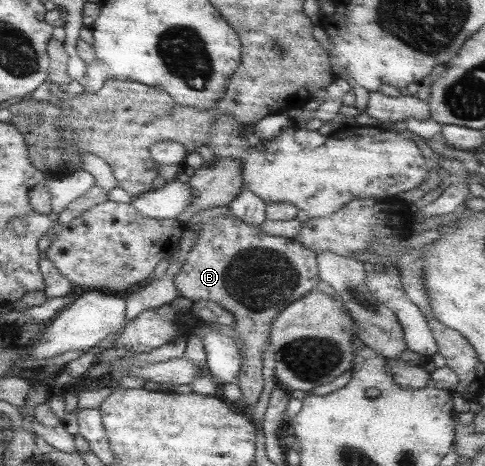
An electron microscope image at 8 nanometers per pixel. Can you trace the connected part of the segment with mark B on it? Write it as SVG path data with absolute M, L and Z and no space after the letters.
M230 212L226 216L213 218L208 222L196 223L196 225L184 225L183 233L193 230L197 233L193 246L189 252L179 273L173 276L173 283L183 299L194 302L196 299L206 299L220 305L225 311L233 315L233 331L235 332L236 344L240 353L240 368L236 373L234 383L241 390L242 400L245 403L246 412L243 415L249 417L251 409L257 402L257 397L263 387L261 378L261 362L265 341L268 339L270 325L277 314L293 301L297 301L307 292L315 289L318 281L315 254L301 245L298 241L285 237L273 237L257 229L255 225L247 225L239 221Z

